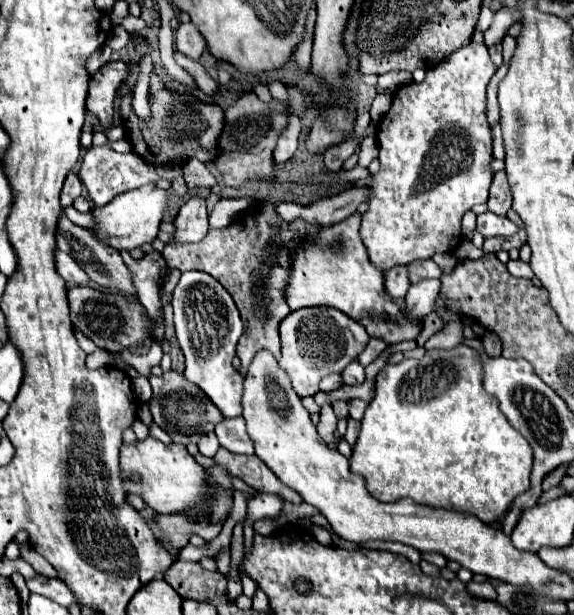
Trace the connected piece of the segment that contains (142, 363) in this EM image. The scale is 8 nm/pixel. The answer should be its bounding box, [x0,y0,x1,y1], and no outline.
[115,341,163,377]

